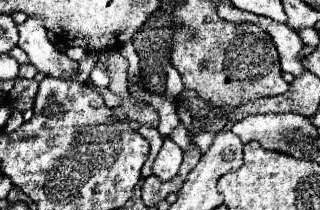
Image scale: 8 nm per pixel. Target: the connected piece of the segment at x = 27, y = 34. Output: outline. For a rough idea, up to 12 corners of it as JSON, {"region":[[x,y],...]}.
{"region":[[29,16],[17,46],[41,74],[67,78],[77,70],[49,42],[43,20]]}

